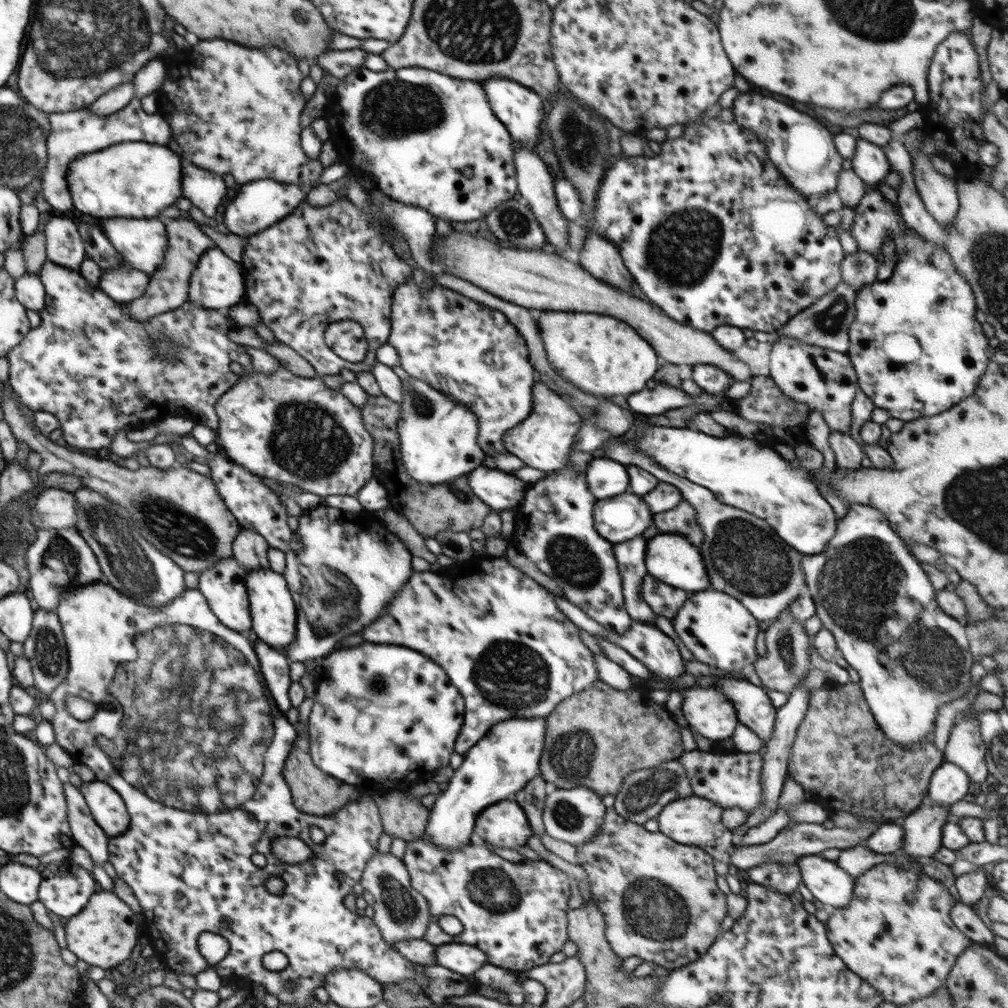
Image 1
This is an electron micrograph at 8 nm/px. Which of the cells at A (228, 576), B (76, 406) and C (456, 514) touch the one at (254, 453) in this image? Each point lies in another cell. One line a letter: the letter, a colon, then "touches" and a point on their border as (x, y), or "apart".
A: apart
B: touches (222, 395)
C: touches (371, 437)

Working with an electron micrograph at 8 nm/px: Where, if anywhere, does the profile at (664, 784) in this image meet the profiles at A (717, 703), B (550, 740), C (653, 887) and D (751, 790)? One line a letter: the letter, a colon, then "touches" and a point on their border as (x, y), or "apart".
A: apart
B: touches (641, 769)
C: touches (625, 817)
D: touches (686, 775)

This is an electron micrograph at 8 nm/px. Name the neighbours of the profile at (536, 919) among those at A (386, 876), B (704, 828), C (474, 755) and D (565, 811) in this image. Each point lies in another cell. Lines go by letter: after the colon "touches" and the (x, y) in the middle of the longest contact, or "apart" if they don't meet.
A: touches (419, 893)
B: apart
C: touches (443, 848)
D: apart

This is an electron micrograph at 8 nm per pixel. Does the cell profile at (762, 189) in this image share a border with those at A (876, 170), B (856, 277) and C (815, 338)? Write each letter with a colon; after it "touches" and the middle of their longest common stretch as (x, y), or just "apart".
A: apart
B: touches (840, 268)
C: touches (806, 307)

